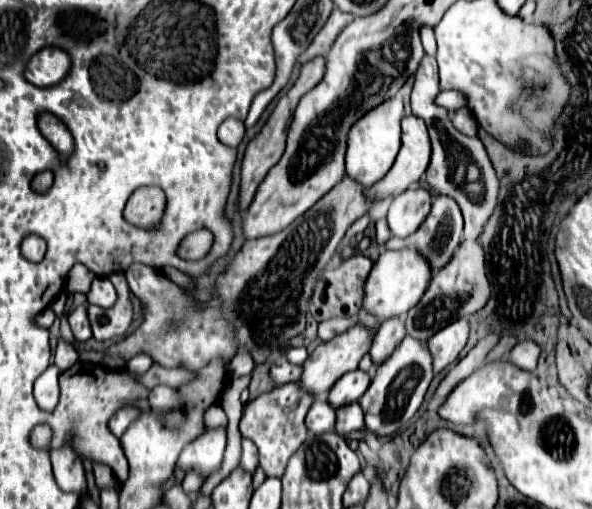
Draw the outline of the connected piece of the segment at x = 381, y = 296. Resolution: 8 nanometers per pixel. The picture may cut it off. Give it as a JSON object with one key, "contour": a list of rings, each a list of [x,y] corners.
{"contour":[[[410,248],[384,250],[366,280],[366,298],[362,312],[378,316],[380,320],[392,316],[406,316],[408,310],[414,308],[416,302],[426,292],[430,278],[432,278],[430,264],[426,262],[426,258],[422,258],[422,254],[418,254],[418,250],[410,250]]]}

